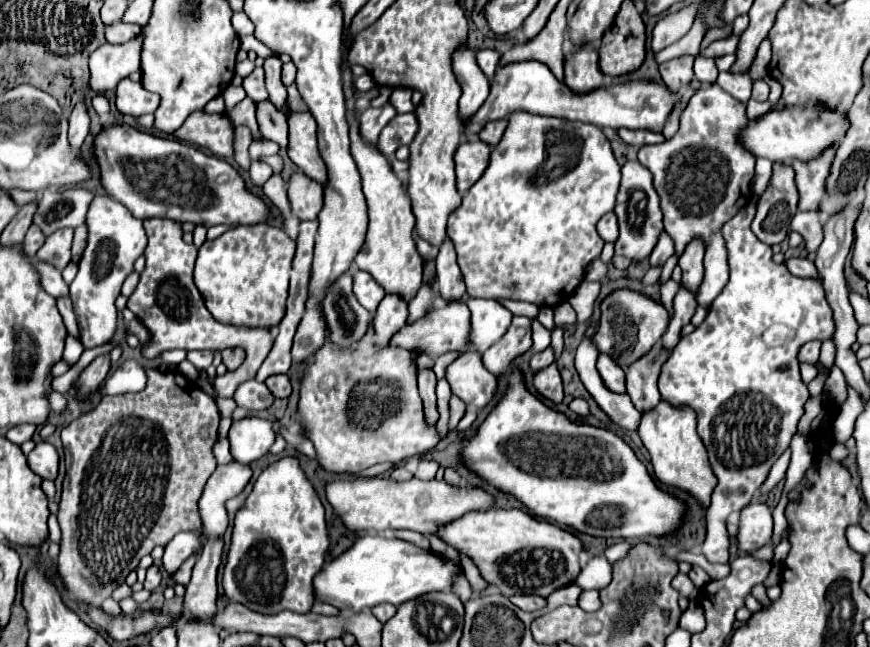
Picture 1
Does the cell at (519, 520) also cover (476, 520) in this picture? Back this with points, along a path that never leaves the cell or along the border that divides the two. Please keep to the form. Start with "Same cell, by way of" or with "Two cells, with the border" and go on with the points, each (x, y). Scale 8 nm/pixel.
Same cell, by way of (507, 528)

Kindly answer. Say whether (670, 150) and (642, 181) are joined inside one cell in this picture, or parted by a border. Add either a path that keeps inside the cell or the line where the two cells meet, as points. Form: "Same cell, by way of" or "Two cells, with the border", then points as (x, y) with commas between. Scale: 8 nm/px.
Two cells, with the border (634, 158), (639, 160), (643, 167), (649, 169), (650, 174), (653, 176), (653, 187), (655, 187), (659, 194), (660, 208), (664, 215), (664, 232)

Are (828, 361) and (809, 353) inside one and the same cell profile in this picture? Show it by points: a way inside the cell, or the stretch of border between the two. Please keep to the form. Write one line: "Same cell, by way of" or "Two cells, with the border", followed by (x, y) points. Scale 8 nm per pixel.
Two cells, with the border (820, 362), (819, 358), (822, 340)

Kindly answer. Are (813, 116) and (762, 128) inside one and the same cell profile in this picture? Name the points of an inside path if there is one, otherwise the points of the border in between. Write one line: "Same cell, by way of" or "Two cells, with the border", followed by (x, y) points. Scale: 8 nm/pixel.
Same cell, by way of (798, 126), (787, 120)

